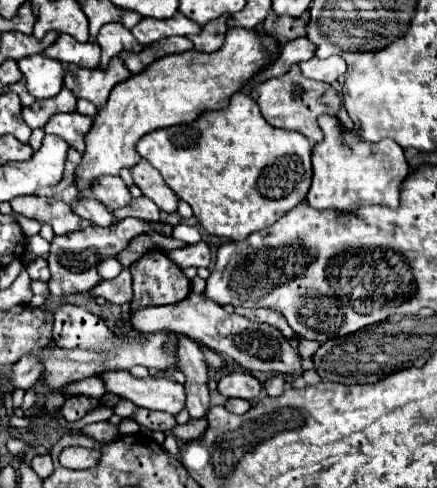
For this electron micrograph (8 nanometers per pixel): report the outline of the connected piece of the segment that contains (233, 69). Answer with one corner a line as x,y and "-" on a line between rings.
231,28
223,48
217,52
205,54
189,50
187,54
171,54
167,58
159,58
159,62
153,62
141,74
119,82
119,86
111,90
107,104
99,108
93,126
87,132
83,160
75,170
75,186
79,194
83,196
89,192
97,178
119,176
123,168
133,168
139,164
141,156
135,146
145,134
159,128
193,122
207,110
225,108
229,98
239,92
255,72
273,62
277,54
279,46
275,46
271,38
259,38
255,30

